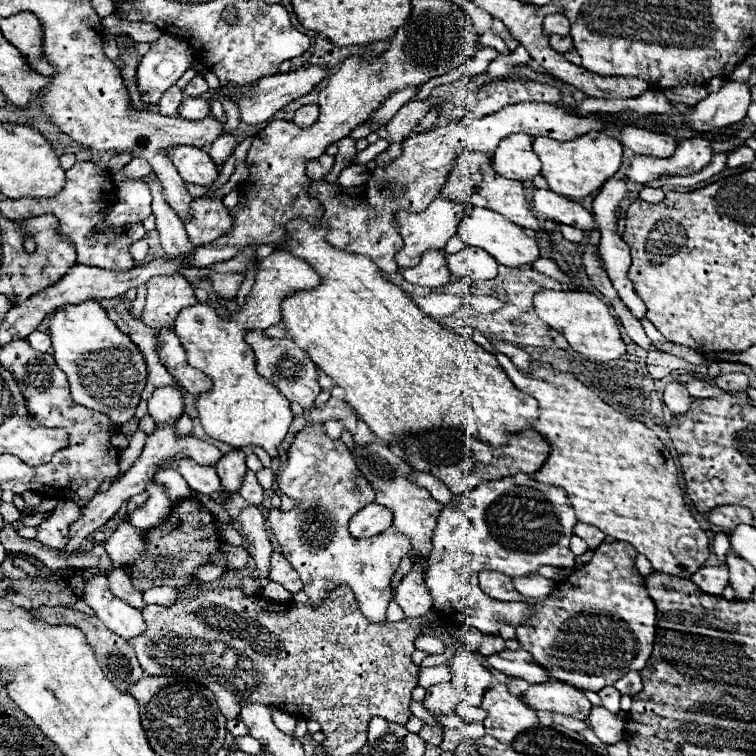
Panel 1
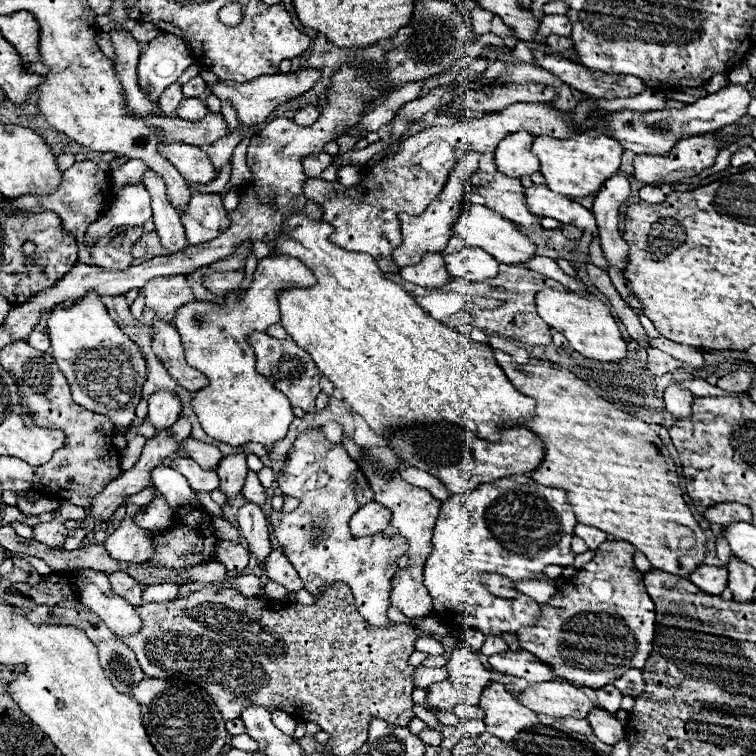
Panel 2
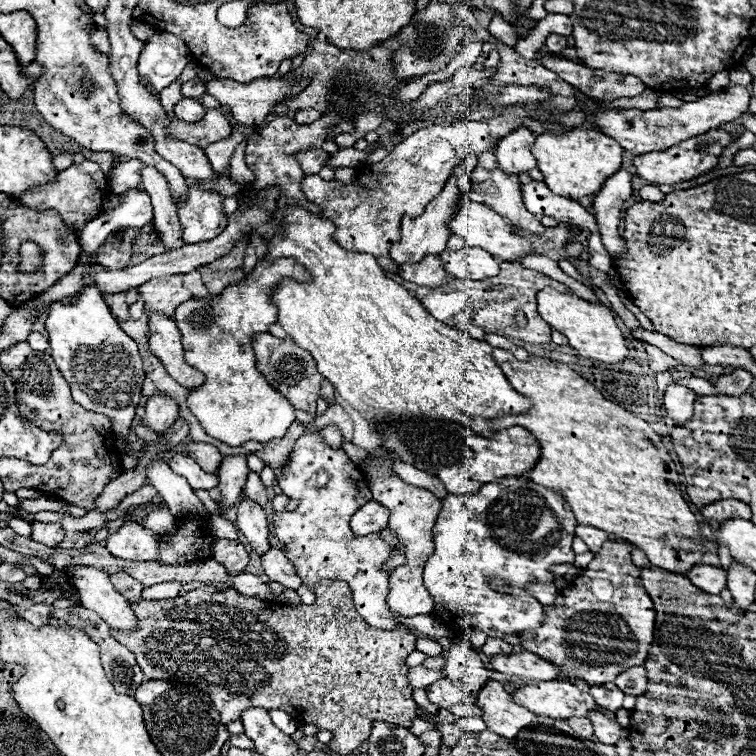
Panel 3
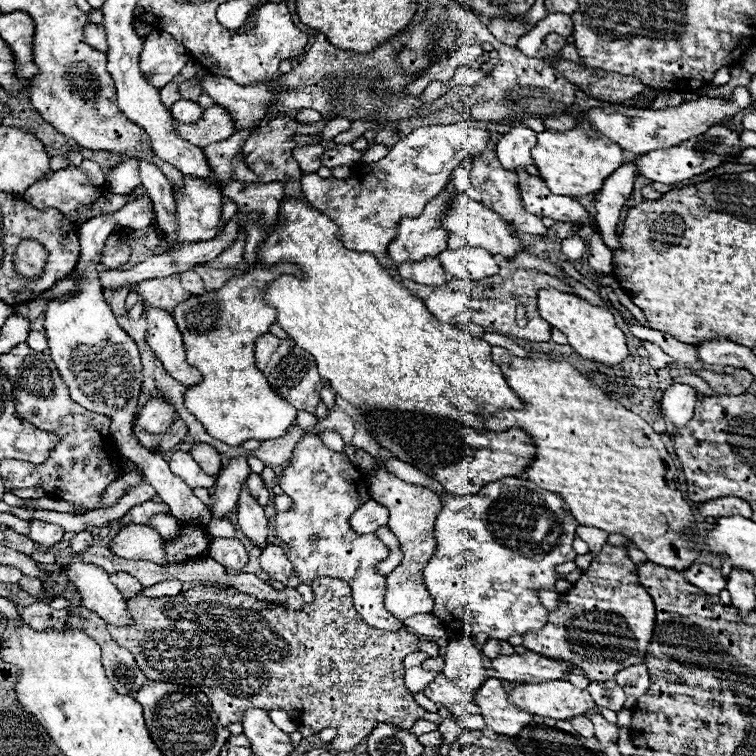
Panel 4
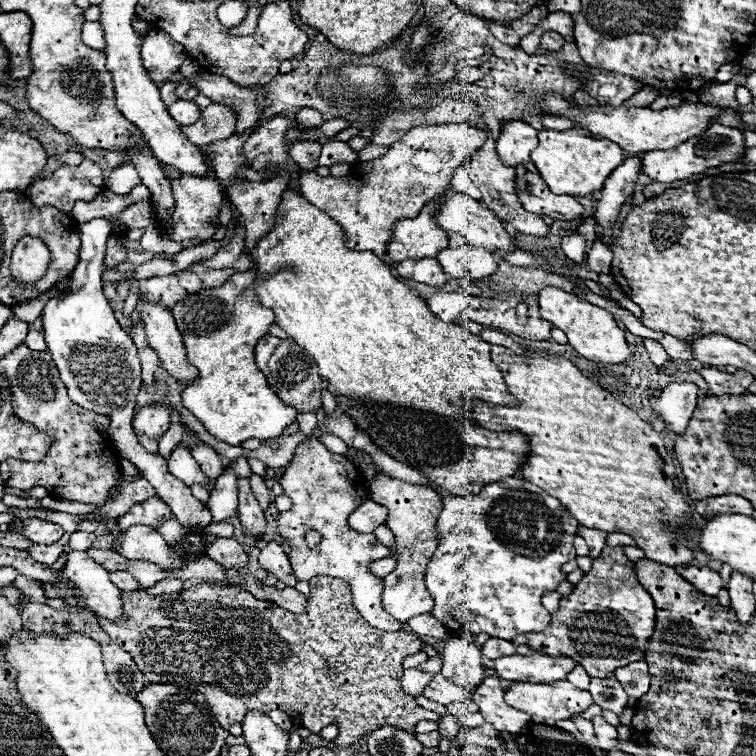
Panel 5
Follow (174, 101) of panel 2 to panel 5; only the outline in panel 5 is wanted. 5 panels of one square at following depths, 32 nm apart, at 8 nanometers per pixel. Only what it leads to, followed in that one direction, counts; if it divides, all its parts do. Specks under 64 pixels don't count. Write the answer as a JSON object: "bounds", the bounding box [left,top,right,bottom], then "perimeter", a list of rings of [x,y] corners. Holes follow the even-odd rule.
{"bounds":[160,82,178,106],"perimeter":[[[166,82],[166,84],[162,84],[160,86],[160,92],[162,92],[162,100],[164,100],[164,104],[166,106],[170,106],[172,102],[176,102],[178,98],[176,98],[176,94],[174,94],[174,90],[176,90],[176,82]]]}

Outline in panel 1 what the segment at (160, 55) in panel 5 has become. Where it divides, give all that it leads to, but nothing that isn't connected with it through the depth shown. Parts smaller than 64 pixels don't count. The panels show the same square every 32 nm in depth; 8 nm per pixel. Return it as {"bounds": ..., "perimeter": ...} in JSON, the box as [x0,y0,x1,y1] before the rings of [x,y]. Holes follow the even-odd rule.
{"bounds":[138,34,194,104],"perimeter":[[[162,34],[150,44],[150,50],[142,56],[138,64],[138,90],[144,102],[156,104],[162,94],[176,84],[176,80],[194,62],[190,46],[172,34]]]}

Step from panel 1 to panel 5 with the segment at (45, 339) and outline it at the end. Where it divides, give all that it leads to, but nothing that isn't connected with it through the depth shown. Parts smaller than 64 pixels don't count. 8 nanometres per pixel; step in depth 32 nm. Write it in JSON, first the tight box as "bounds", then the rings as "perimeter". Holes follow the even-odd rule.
{"bounds":[24,330,46,352],"perimeter":[[[30,330],[30,332],[28,332],[28,336],[26,336],[24,344],[26,344],[28,348],[32,348],[32,350],[38,350],[38,352],[46,350],[46,342],[44,342],[44,336],[42,336],[40,332],[36,332],[36,330]]]}

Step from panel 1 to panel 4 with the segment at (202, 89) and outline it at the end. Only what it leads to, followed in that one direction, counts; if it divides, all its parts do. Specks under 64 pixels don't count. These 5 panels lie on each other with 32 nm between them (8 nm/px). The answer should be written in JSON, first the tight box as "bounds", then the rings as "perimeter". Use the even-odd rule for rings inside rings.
{"bounds":[178,80,202,100],"perimeter":[[[186,80],[186,82],[182,82],[180,88],[178,88],[178,94],[182,98],[186,98],[186,100],[196,100],[202,94],[202,90],[198,88],[198,80]]]}

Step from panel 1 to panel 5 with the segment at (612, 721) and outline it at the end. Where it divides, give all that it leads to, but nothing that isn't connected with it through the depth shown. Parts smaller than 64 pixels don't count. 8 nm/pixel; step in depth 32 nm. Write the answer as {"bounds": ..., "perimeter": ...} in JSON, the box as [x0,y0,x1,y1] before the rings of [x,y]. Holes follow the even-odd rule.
{"bounds":[594,718,618,752],"perimeter":[[[594,718],[594,732],[596,732],[596,738],[598,738],[599,748],[604,752],[608,752],[610,748],[618,744],[616,726],[608,724],[604,718]]]}

